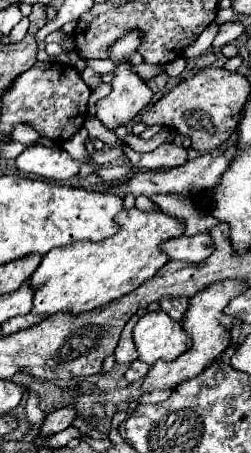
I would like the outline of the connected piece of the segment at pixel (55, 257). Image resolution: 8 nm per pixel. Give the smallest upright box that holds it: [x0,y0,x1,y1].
[29,208,183,314]

